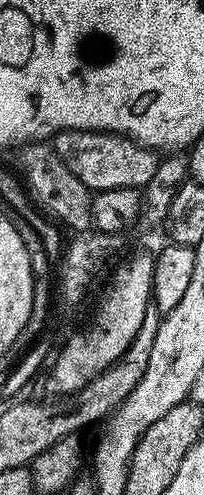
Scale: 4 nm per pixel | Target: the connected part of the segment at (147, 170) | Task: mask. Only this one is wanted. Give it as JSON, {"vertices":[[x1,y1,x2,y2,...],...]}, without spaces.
{"vertices":[[59,131,52,136,51,146,57,150,59,157,89,187,90,192,106,191,107,189,143,189,155,177,155,169,159,162,158,152,142,143,136,143,125,135,112,135,109,131]]}

